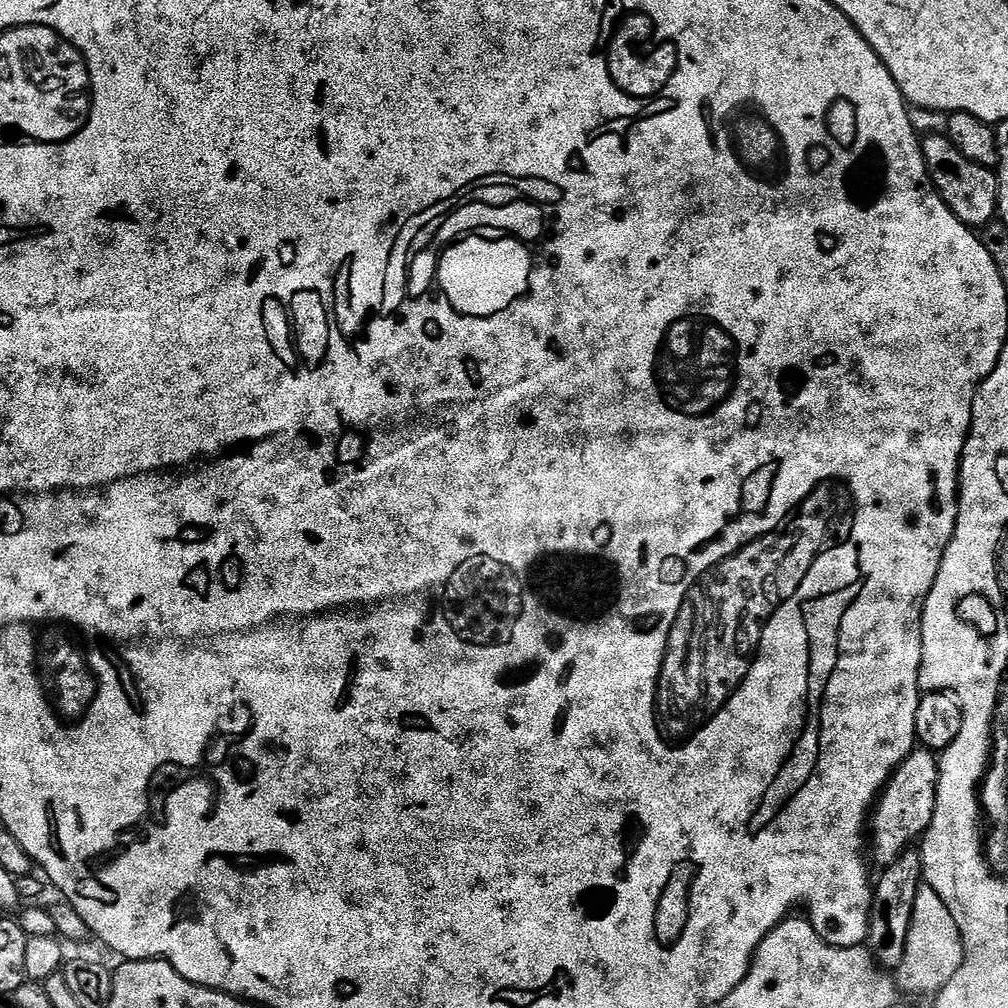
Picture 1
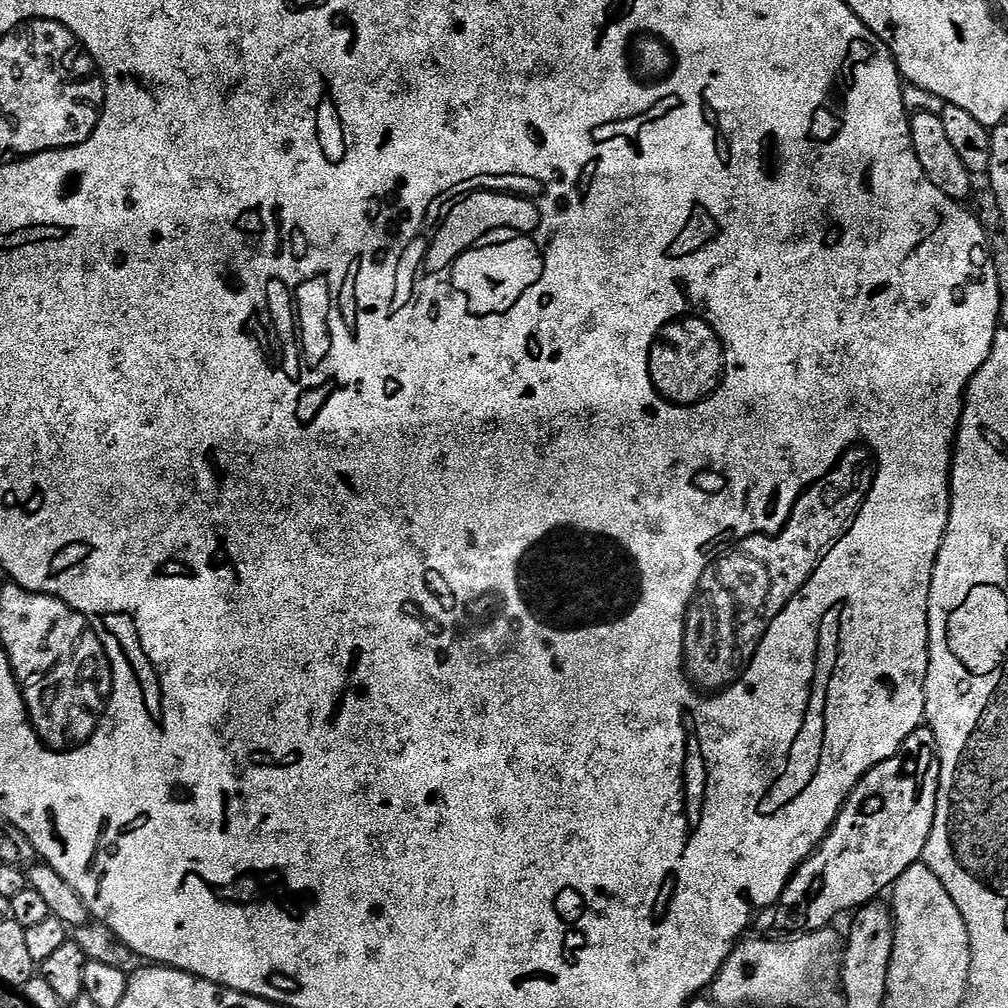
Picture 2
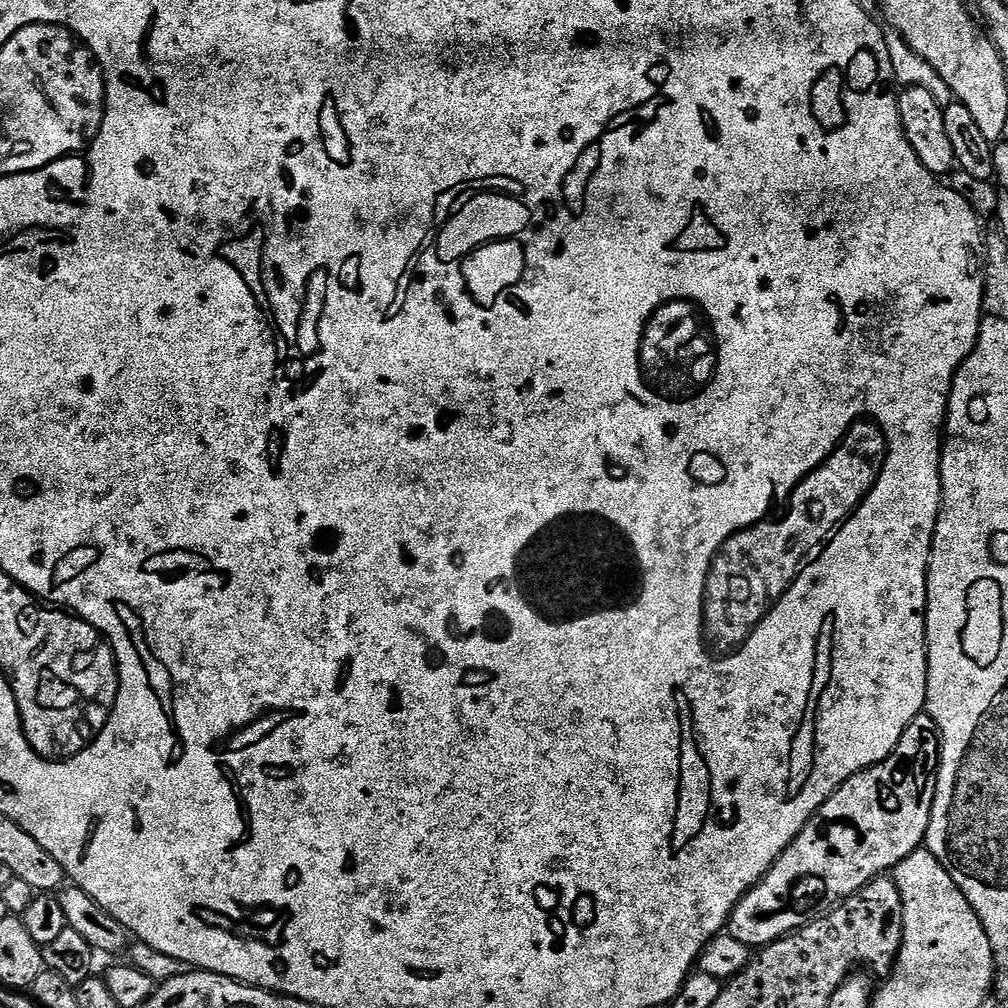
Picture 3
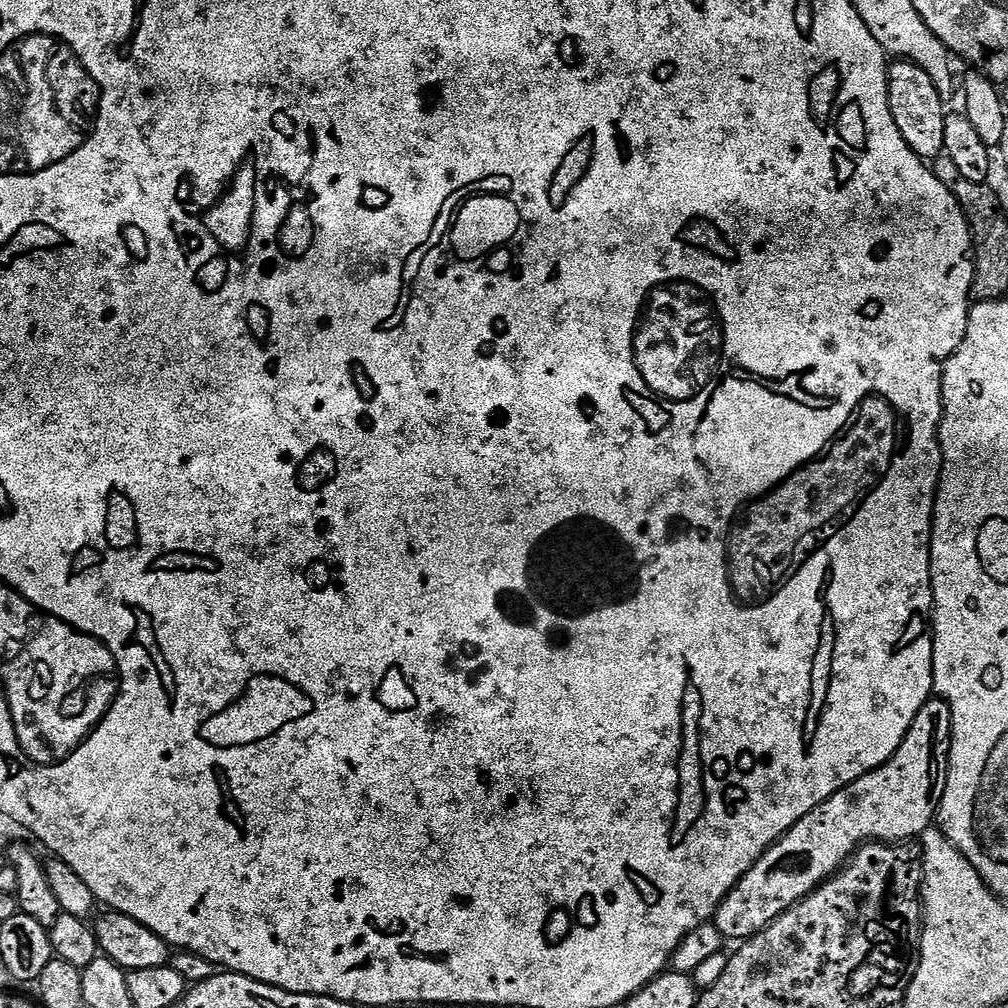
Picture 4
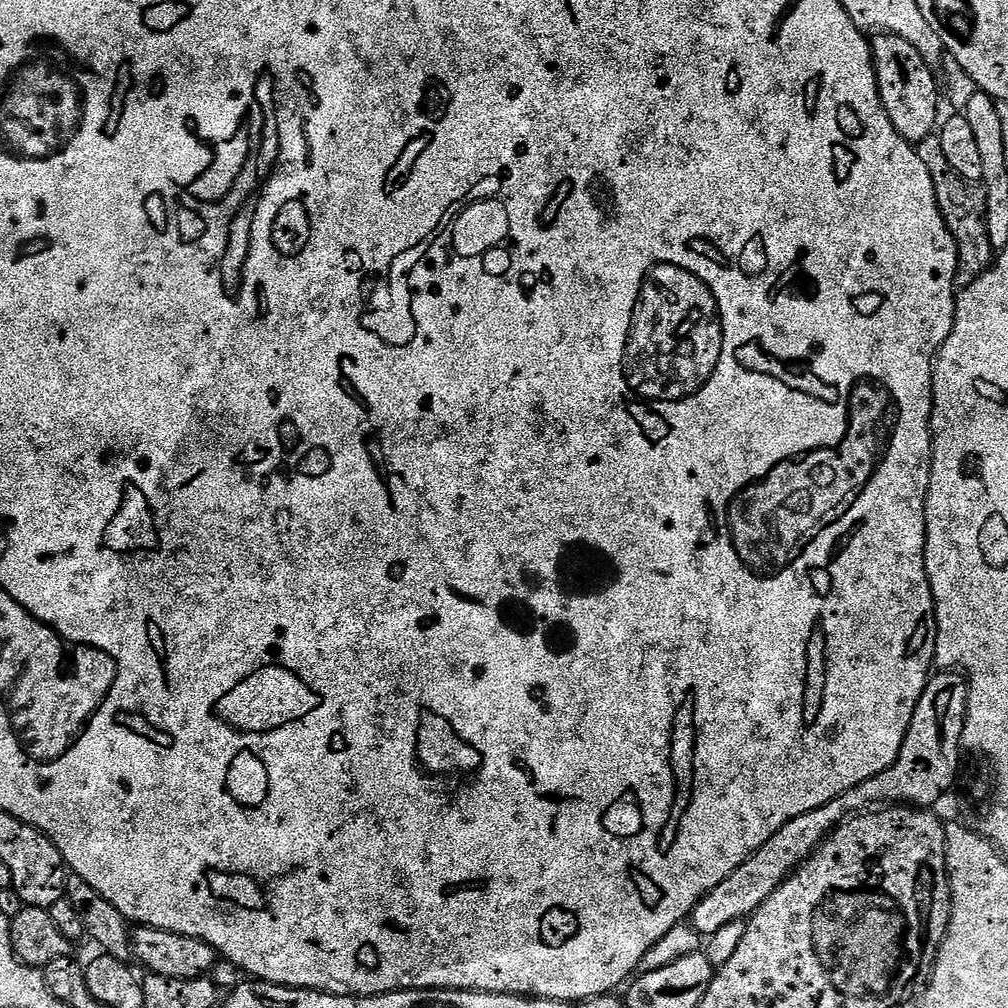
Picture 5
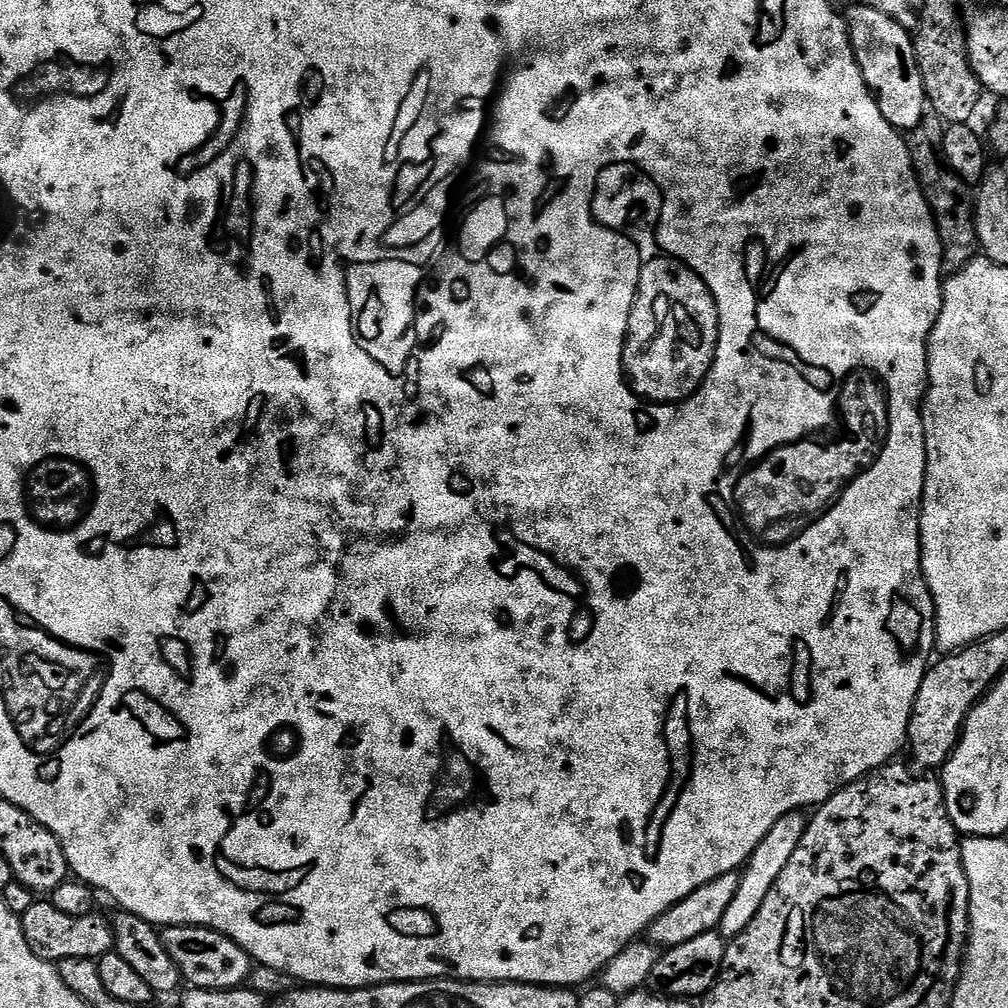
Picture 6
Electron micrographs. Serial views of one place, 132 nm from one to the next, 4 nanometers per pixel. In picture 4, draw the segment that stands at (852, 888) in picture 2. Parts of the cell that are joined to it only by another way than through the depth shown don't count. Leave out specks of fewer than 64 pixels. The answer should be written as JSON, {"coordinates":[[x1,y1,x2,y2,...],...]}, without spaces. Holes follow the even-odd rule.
{"coordinates":[[930,698,918,710,916,721,910,726,902,746,891,756,881,768,867,772,853,784,848,784,840,792,834,793,825,804,819,804,814,811,806,814,794,827,785,834,777,844,766,849,762,858,740,879,726,894,726,898,718,906,714,923,725,941,743,942,756,936,770,922,777,920,790,906,794,906,802,898,806,898,825,880,835,876,856,849,869,842,912,842,930,827,938,816,938,805,946,790,948,777,948,755,952,749,952,715,950,706,939,698]]}

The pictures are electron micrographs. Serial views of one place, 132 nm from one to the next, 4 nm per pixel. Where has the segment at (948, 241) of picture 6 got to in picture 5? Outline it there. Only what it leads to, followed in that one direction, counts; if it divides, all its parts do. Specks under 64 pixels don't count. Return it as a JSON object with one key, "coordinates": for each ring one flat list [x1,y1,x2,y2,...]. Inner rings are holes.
{"coordinates":[[933,134,920,143,918,151,926,170,930,170,930,182,934,182,934,194,938,202,938,210,958,246,958,270,956,271,957,289,970,286,992,265,994,249,990,242,990,234,986,234,986,198,985,185,962,178,946,162,946,154,942,150,939,135]]}

